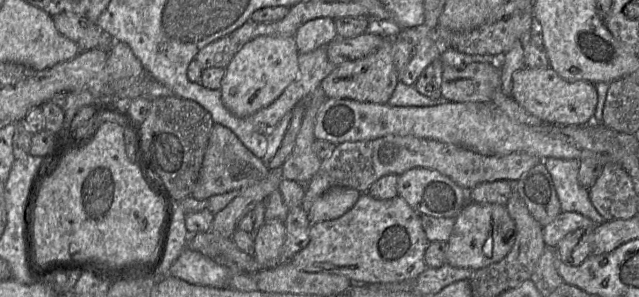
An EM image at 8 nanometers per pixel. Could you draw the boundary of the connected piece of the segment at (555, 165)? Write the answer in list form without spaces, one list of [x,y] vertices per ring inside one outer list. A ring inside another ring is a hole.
[[[548,157],[542,161],[551,176],[562,212],[577,212],[600,225],[605,219],[590,201],[589,191],[578,181],[580,161]]]

